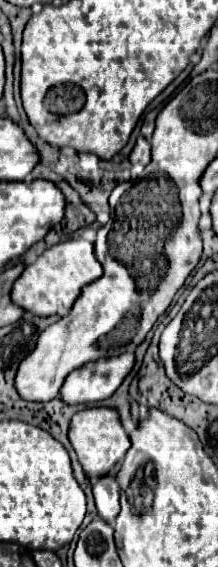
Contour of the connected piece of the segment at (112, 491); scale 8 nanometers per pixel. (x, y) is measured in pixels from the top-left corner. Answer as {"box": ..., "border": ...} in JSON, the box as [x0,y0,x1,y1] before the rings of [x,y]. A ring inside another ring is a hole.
{"box":[92,476,120,524],"border":[[[106,476],[106,478],[100,478],[94,486],[92,486],[92,492],[94,492],[94,498],[96,498],[96,508],[98,508],[98,516],[108,522],[108,524],[114,524],[118,512],[120,512],[120,488],[114,480],[114,476]]]}

